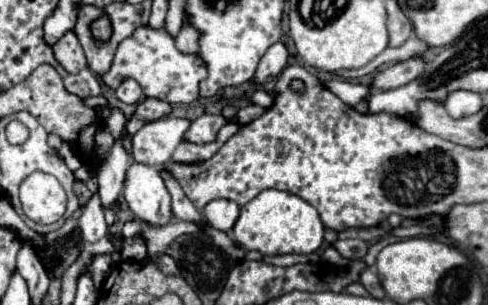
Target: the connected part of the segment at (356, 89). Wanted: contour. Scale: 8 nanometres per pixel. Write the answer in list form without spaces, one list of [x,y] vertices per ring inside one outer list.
[[[332,79],[326,83],[326,87],[350,107],[356,107],[362,99],[370,95],[370,85],[364,85],[364,83],[348,83],[348,81]]]

